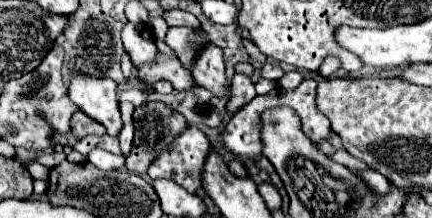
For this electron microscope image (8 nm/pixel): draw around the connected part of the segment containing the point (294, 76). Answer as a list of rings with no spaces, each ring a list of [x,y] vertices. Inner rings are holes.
[[[294,70],[294,72],[286,72],[286,74],[280,78],[280,82],[278,82],[278,84],[280,84],[284,90],[294,90],[302,80],[304,80],[302,72]]]

